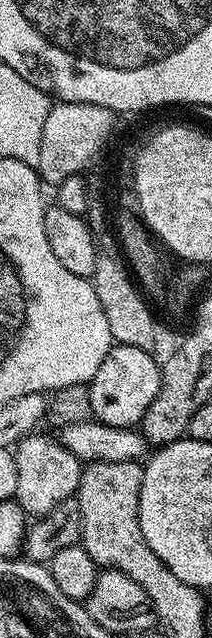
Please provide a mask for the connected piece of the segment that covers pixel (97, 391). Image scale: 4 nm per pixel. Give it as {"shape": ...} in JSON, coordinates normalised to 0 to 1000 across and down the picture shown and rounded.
{"shape":[[[538,539],[491,567],[472,567],[472,580],[420,599],[425,649],[458,663],[505,665],[533,671],[632,671],[665,666],[698,636],[717,636],[717,624],[736,624],[745,607],[764,597],[764,578],[750,566],[722,564],[708,552],[660,549],[642,542]]]}

